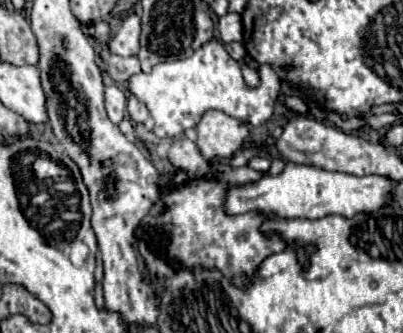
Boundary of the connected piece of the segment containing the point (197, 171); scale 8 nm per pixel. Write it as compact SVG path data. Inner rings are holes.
M187 137L173 141L171 151L169 151L169 161L177 169L185 169L189 179L201 179L209 169L209 165L207 165L205 157L201 155L197 143L187 139Z

